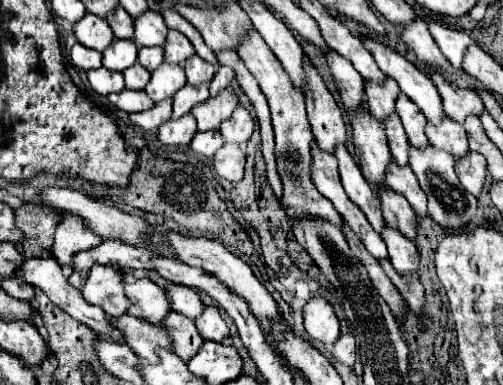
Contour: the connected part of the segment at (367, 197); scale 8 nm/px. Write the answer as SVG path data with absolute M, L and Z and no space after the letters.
M339 143L339 147L335 147L335 157L339 161L339 175L341 175L341 181L343 181L343 187L349 195L349 199L361 207L361 211L365 213L365 217L369 219L373 229L377 233L381 233L383 215L381 215L379 199L377 199L375 191L371 191L371 185L363 179L359 167L353 161L353 157L349 155L345 143Z

